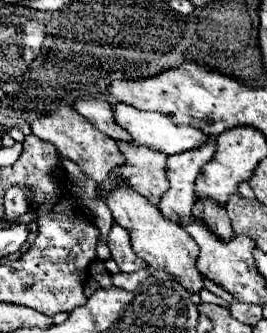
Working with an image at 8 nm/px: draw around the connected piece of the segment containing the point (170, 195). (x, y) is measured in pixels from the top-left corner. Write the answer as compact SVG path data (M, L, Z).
M211 136L205 142L205 148L197 148L197 152L185 152L177 156L169 156L165 164L167 180L169 180L169 190L161 196L161 202L157 204L159 212L179 224L185 226L191 220L191 210L195 204L193 196L193 184L201 168L213 158L215 152L215 138Z

